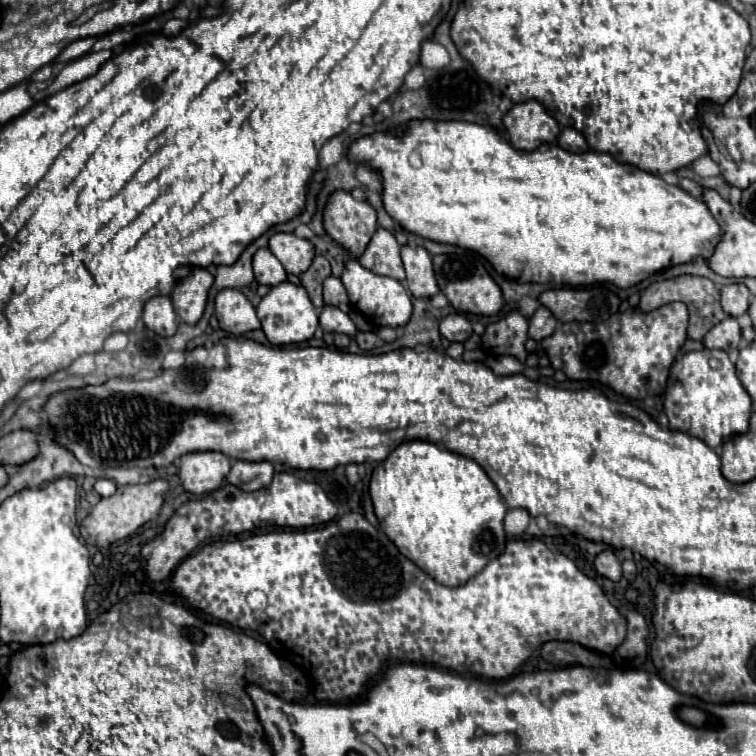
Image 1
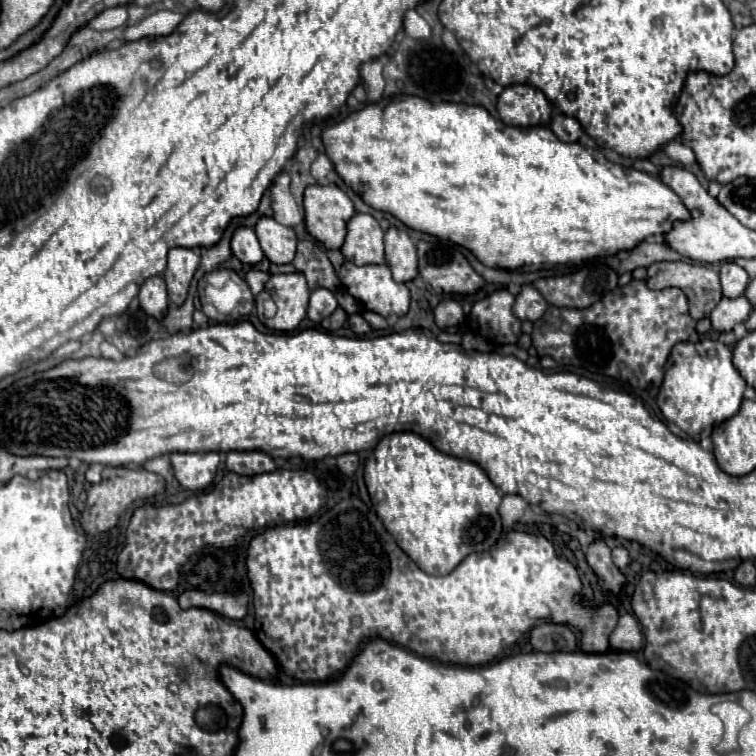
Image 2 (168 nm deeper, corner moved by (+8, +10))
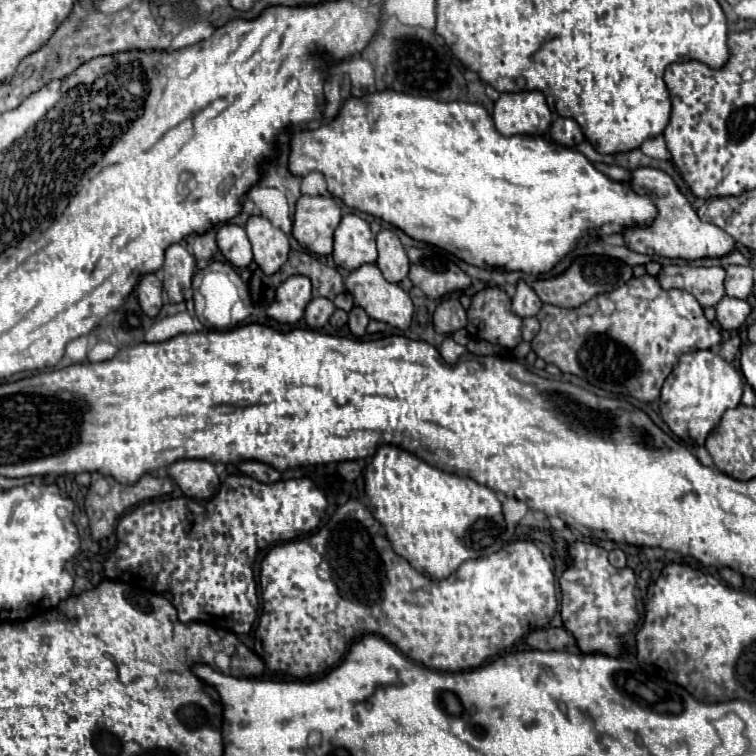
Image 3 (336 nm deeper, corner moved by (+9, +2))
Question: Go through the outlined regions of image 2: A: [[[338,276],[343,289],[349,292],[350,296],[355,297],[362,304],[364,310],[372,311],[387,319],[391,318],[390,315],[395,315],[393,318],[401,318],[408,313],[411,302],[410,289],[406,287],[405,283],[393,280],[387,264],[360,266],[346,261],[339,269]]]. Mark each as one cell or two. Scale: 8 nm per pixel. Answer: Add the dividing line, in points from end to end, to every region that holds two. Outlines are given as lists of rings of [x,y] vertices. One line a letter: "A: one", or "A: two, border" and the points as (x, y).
A: one

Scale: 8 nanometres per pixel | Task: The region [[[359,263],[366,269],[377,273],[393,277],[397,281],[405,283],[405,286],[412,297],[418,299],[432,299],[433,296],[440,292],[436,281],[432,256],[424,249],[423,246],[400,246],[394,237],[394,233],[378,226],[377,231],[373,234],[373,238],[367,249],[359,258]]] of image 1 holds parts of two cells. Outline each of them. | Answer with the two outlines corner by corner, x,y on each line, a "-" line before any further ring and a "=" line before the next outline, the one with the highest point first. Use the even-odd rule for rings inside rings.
378,226
367,249
360,256
359,263
377,275
393,277
405,283
406,272
400,252
401,246
394,233
=
401,246
406,272
405,286
412,297
432,299
440,292
436,281
432,256
423,246

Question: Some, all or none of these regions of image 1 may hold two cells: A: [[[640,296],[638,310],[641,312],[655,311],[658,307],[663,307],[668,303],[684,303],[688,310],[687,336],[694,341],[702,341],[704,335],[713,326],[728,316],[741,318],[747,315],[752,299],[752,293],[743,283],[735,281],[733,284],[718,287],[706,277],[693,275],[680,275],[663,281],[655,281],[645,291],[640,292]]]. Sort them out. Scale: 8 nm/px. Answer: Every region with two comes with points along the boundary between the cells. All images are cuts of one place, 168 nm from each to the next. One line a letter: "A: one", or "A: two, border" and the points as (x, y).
A: two, border (719, 287), (719, 304), (727, 316)

